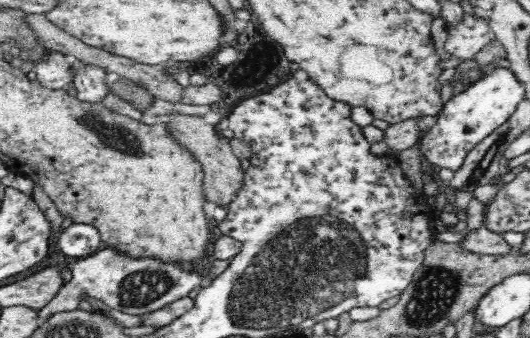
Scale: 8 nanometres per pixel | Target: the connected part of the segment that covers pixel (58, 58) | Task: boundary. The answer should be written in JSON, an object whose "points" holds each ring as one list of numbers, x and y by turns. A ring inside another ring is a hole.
{"points":[[44,51,39,56,34,71,37,72,36,80,53,90,66,88,69,82,74,82,74,67,67,54,59,51]]}

